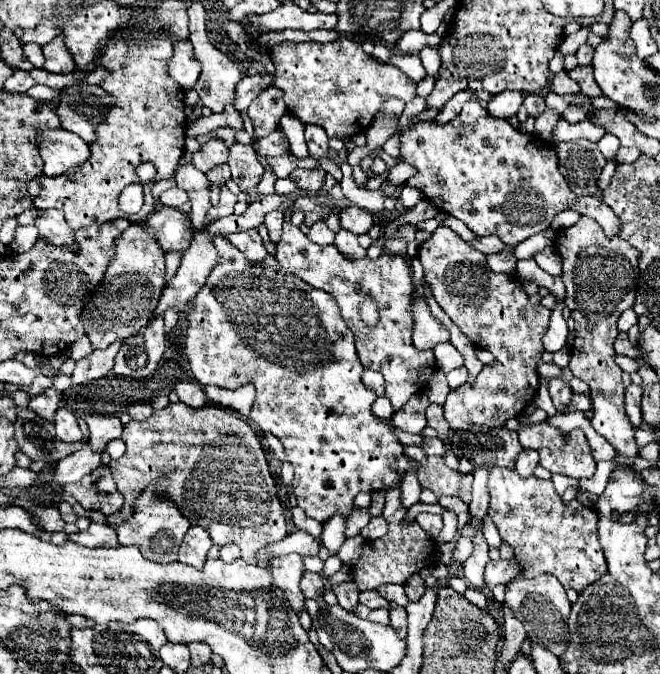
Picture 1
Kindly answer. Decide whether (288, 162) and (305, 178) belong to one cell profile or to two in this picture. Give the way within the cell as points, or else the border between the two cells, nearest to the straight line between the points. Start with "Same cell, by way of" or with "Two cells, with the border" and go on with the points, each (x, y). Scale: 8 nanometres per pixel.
Two cells, with the border (289, 177), (290, 173), (296, 167), (318, 168), (319, 166)

